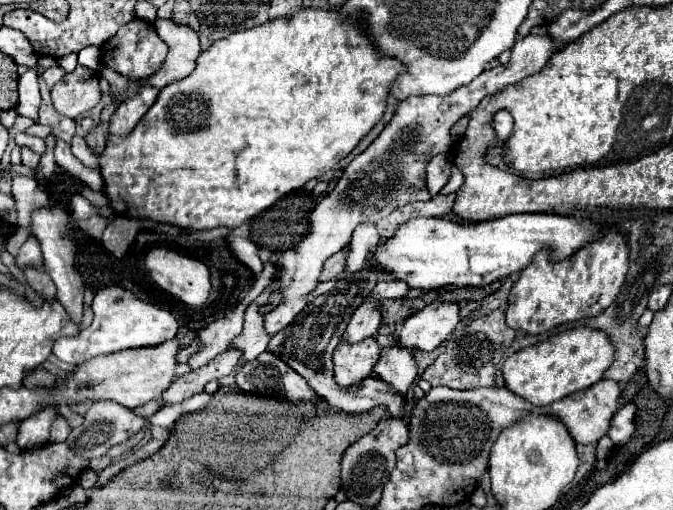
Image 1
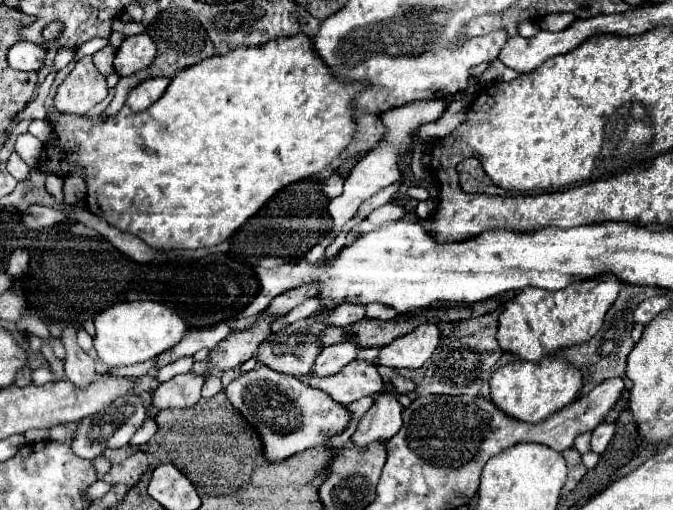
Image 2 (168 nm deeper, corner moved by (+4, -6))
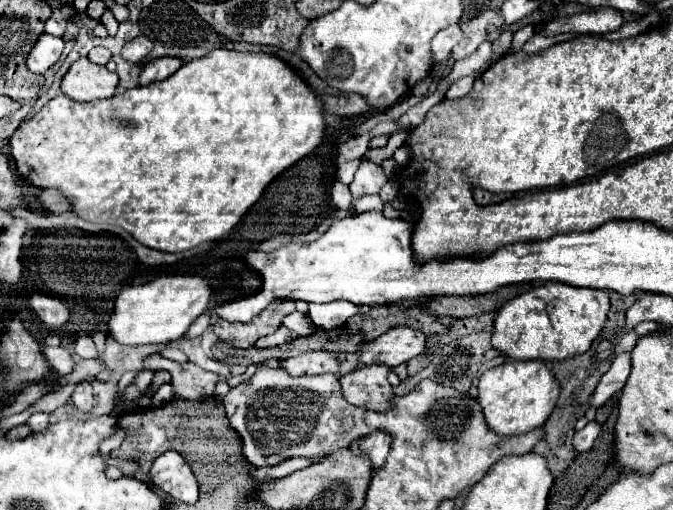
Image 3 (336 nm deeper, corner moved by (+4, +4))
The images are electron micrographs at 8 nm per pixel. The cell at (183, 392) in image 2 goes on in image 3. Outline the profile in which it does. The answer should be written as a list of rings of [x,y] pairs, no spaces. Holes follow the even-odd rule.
[[[156,352],[148,354],[144,358],[144,368],[164,368],[164,370],[168,370],[172,374],[174,394],[178,398],[184,398],[184,400],[210,398],[218,378],[220,378],[218,374],[202,370],[194,362],[180,364],[180,362],[174,362],[174,360],[166,360]]]

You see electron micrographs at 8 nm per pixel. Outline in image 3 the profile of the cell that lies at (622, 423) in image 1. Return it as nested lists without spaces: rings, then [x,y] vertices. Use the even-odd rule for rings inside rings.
[[[588,422],[582,430],[578,430],[572,438],[572,446],[576,452],[586,452],[592,448],[594,440],[598,438],[600,434],[600,424],[598,422]]]

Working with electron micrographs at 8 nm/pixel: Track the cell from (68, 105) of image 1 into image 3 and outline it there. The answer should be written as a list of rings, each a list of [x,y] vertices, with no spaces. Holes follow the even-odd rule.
[[[88,58],[76,60],[62,78],[62,92],[78,102],[110,98],[118,86],[118,74],[106,66],[92,64]]]

